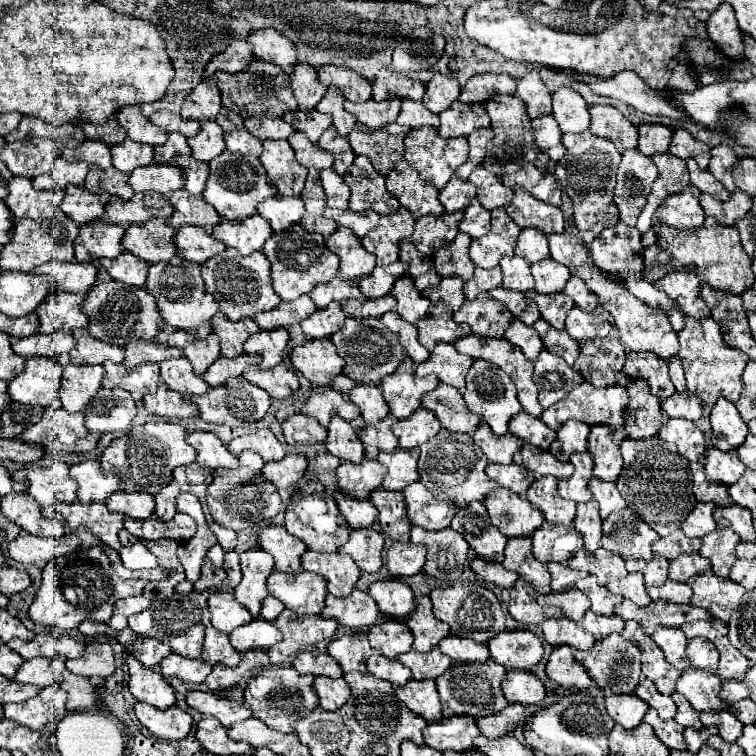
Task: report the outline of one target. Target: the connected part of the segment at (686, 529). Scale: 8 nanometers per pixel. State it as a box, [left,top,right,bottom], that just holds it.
[682,502,716,538]

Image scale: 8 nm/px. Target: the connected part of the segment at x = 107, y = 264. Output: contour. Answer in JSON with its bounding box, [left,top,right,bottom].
[100,252,150,286]

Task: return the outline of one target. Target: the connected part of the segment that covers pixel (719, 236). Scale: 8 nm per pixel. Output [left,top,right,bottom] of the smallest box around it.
[658,216,754,294]

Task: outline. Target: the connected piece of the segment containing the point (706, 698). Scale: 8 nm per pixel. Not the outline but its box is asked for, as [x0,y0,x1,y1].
[676,670,724,712]

